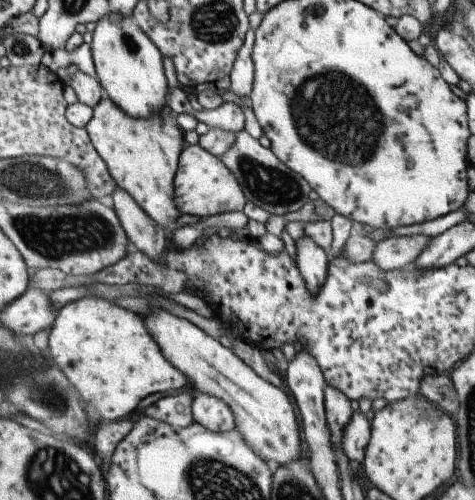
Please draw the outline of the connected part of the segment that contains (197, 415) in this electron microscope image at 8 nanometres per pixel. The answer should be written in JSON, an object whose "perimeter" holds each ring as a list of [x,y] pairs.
{"perimeter":[[[197,395],[192,399],[191,415],[193,422],[202,425],[209,431],[229,431],[233,429],[233,415],[229,411],[229,407],[209,395]]]}

